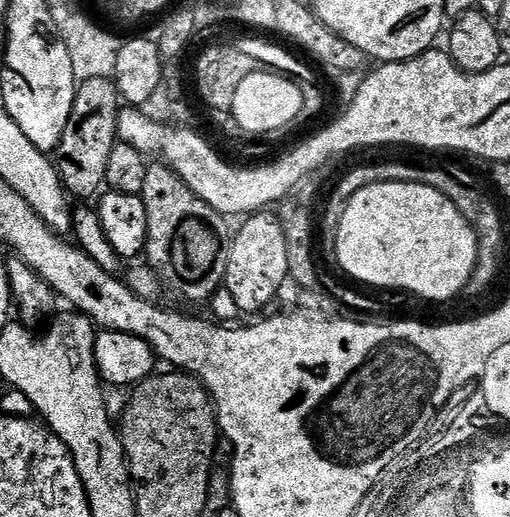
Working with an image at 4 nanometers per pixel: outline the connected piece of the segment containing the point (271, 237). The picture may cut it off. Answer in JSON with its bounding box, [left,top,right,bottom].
[223,210,289,312]

